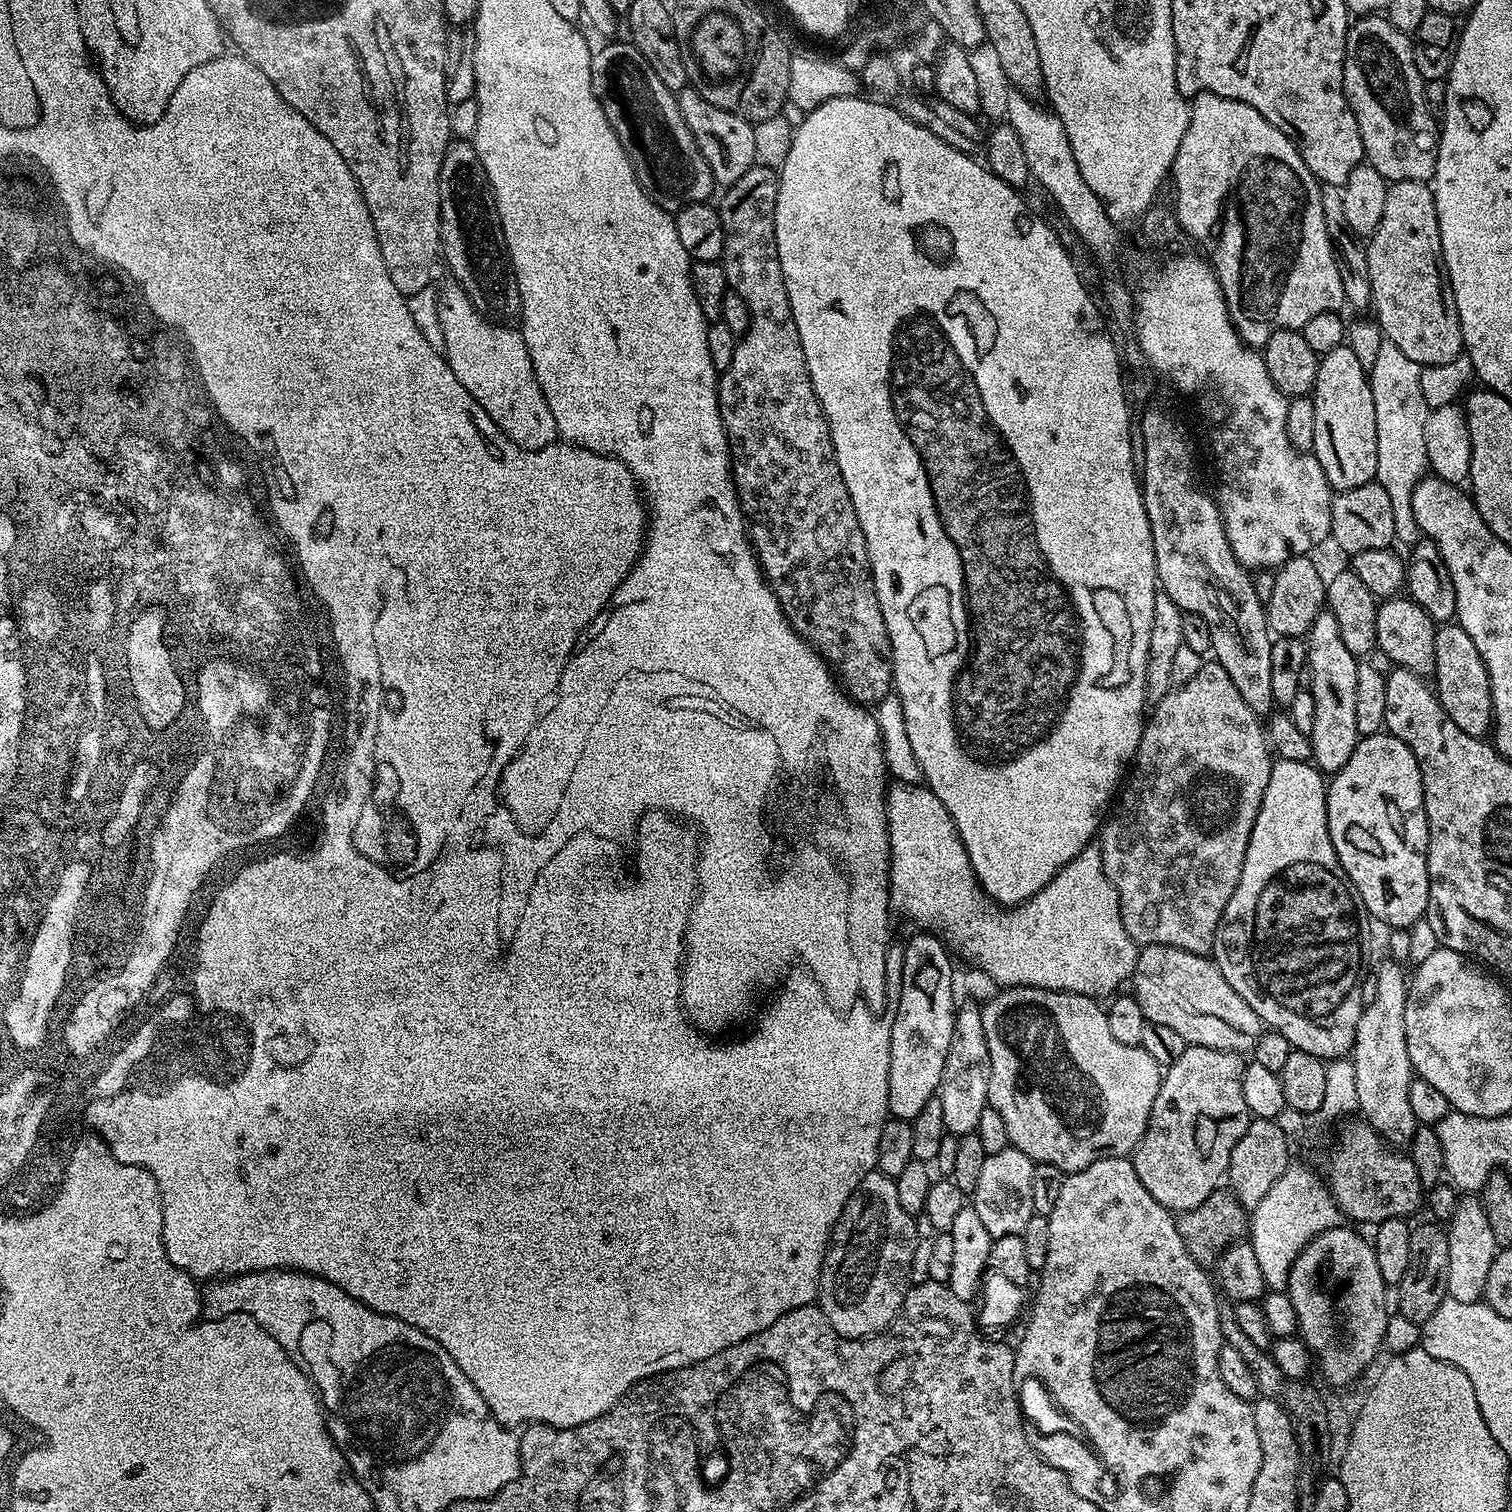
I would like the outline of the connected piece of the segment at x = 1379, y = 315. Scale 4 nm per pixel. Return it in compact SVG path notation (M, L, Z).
M1398 180L1389 183L1386 206L1382 209L1382 222L1378 222L1378 230L1367 241L1366 251L1372 291L1371 307L1376 308L1374 319L1384 333L1384 339L1394 342L1394 346L1398 346L1406 358L1414 358L1414 362L1421 366L1442 366L1442 362L1454 362L1454 358L1464 352L1462 326L1442 271L1436 199L1425 181Z

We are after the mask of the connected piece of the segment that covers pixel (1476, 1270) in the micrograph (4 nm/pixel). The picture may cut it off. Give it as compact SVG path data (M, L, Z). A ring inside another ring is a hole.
M1461 1199L1452 1209L1450 1219L1452 1221L1446 1224L1450 1246L1450 1270L1446 1270L1447 1299L1474 1304L1483 1297L1486 1274L1490 1270L1490 1262L1496 1256L1498 1245L1479 1199Z

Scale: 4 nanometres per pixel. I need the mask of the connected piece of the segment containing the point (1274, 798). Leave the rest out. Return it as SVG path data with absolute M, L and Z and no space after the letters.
M1277 759L1270 770L1270 782L1266 782L1266 794L1262 794L1262 806L1258 810L1258 818L1254 818L1254 830L1250 834L1250 842L1246 846L1246 858L1242 862L1242 874L1238 878L1238 886L1234 894L1230 894L1230 902L1226 902L1226 910L1216 927L1216 937L1212 939L1211 959L1216 968L1238 990L1238 994L1258 1014L1261 1025L1271 1031L1282 1034L1286 1042L1292 1044L1297 1052L1314 1054L1319 1060L1333 1062L1339 1056L1347 1057L1352 1051L1352 1043L1358 1030L1360 1017L1360 982L1365 975L1364 951L1372 940L1372 932L1368 929L1370 917L1354 882L1342 870L1342 862L1334 850L1334 842L1330 838L1328 829L1328 790L1325 777L1319 768L1311 763L1294 762Z

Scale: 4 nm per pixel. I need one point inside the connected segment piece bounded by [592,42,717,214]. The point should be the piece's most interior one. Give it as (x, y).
(646, 116)

